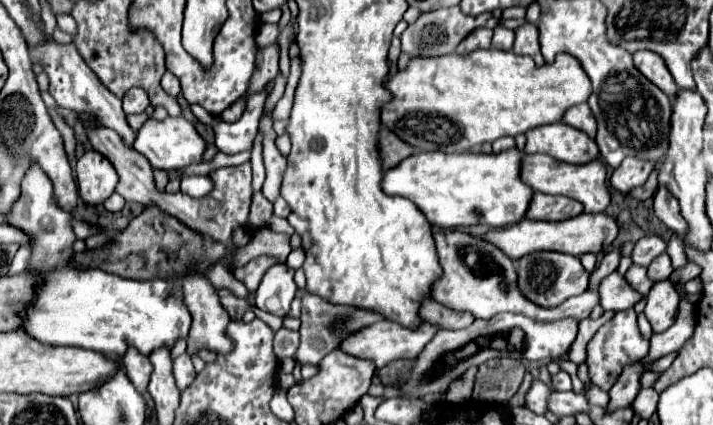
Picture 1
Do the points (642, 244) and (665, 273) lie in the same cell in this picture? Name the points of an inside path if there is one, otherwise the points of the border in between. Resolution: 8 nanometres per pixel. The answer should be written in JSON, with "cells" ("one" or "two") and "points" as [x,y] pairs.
{"cells":"two","points":[[647,268],[651,264],[651,261],[655,259],[655,257],[658,257],[659,255],[662,255],[666,252]]}

